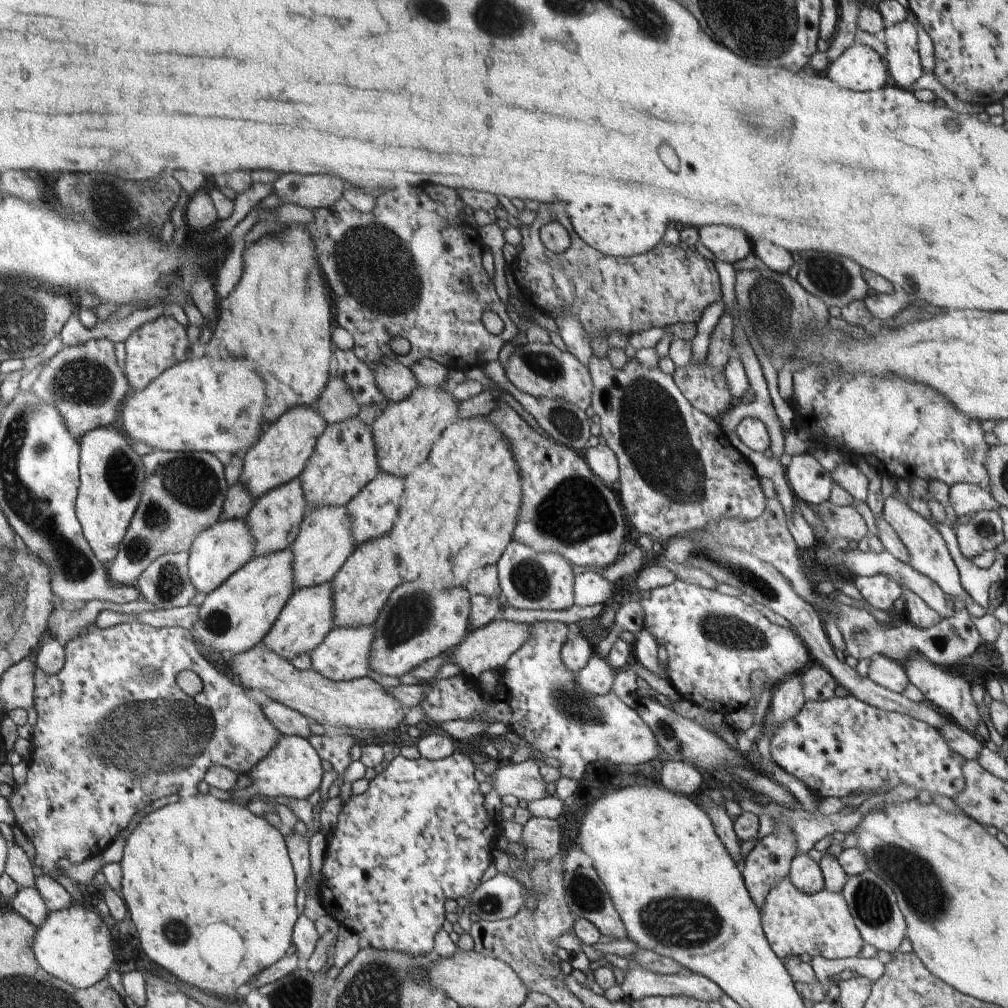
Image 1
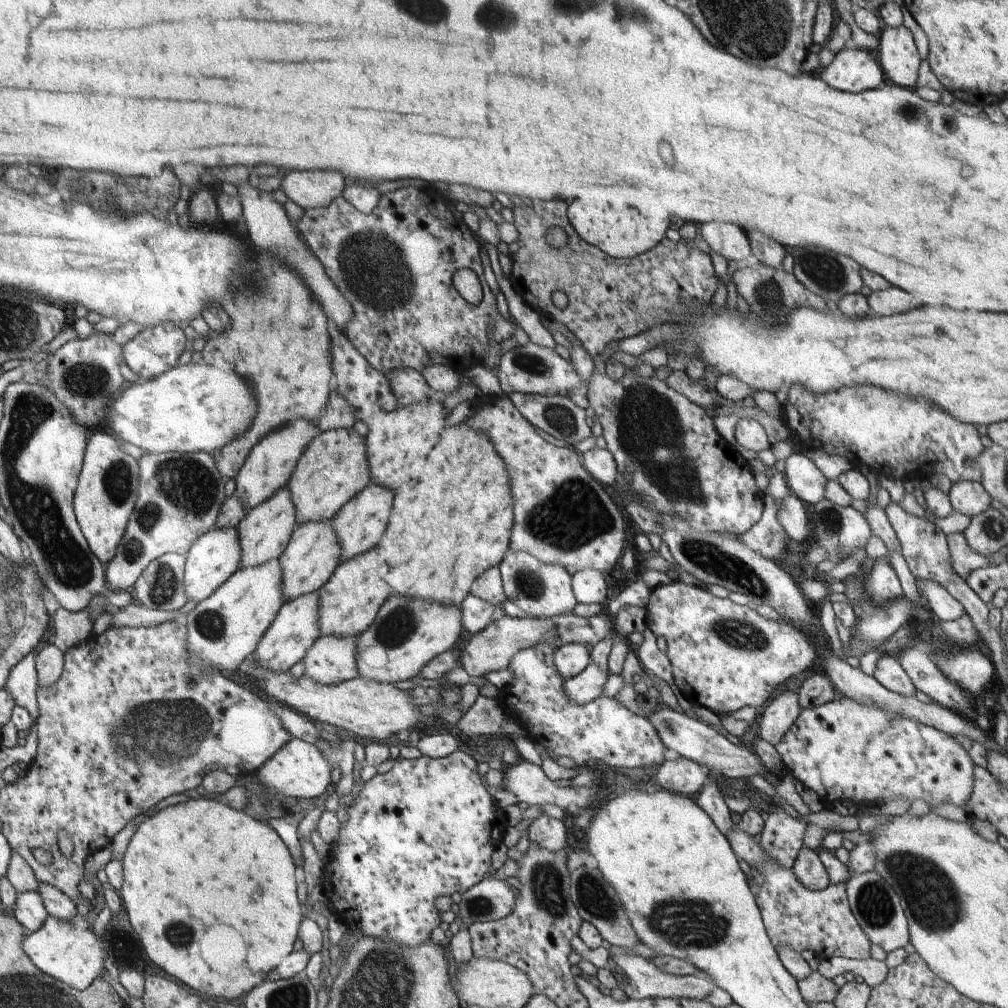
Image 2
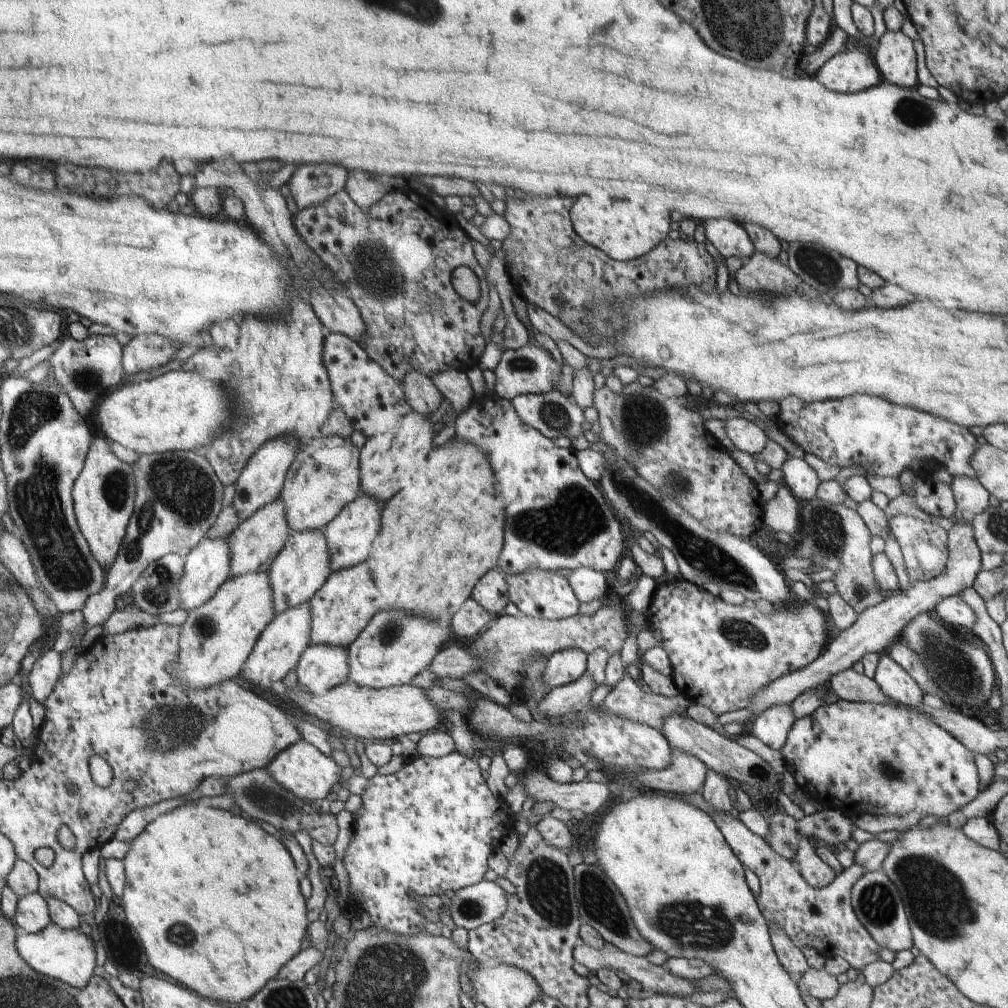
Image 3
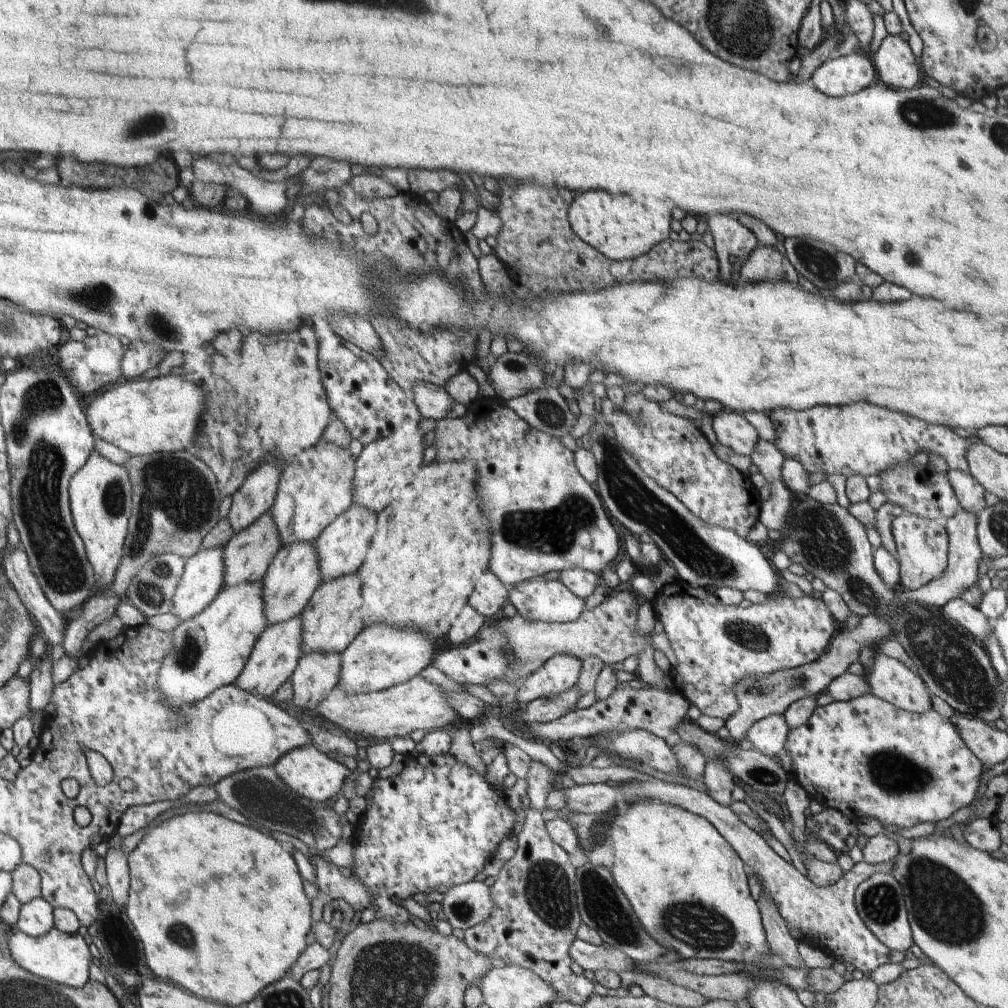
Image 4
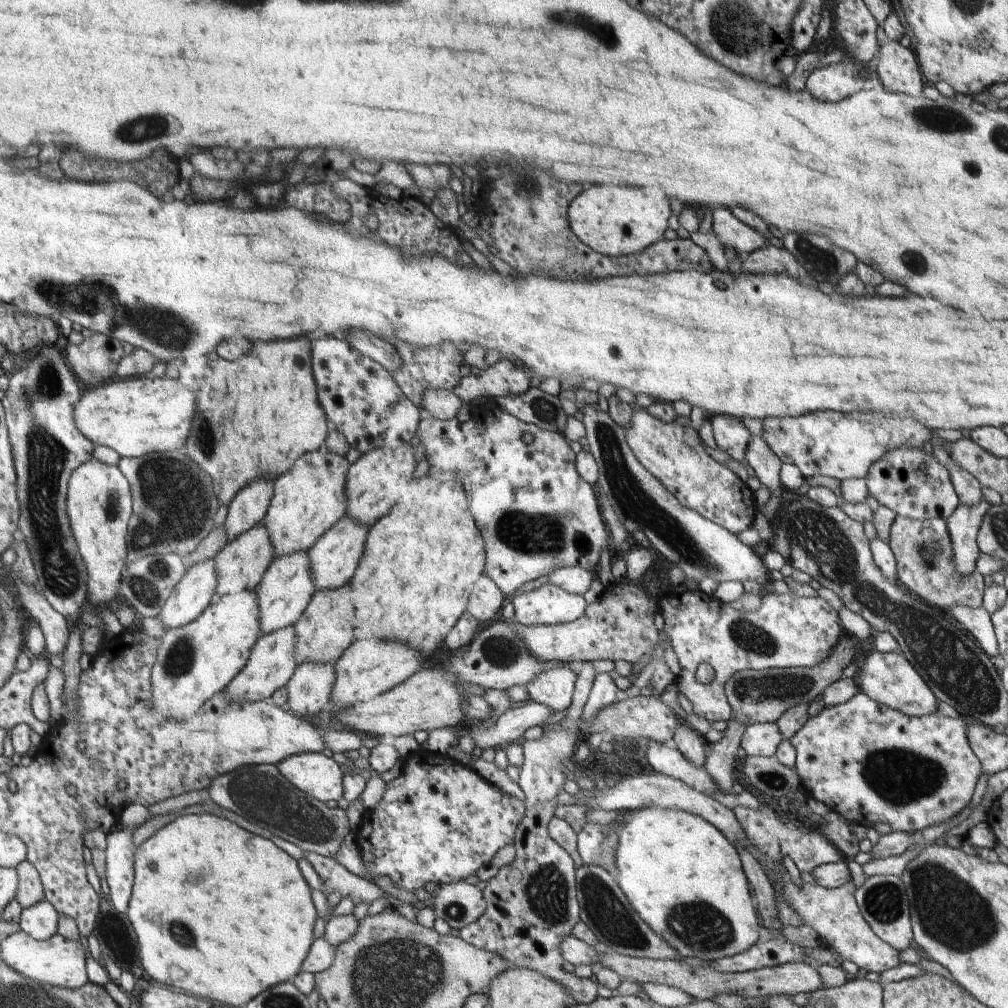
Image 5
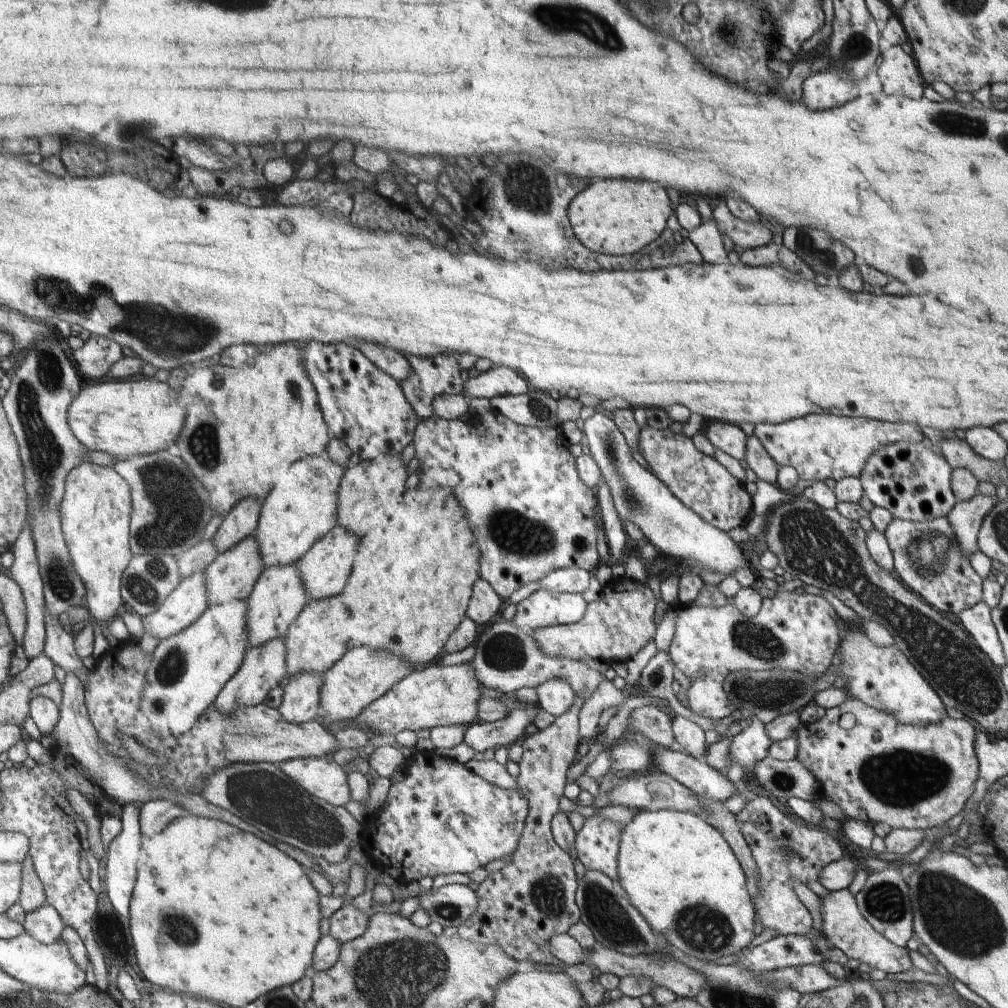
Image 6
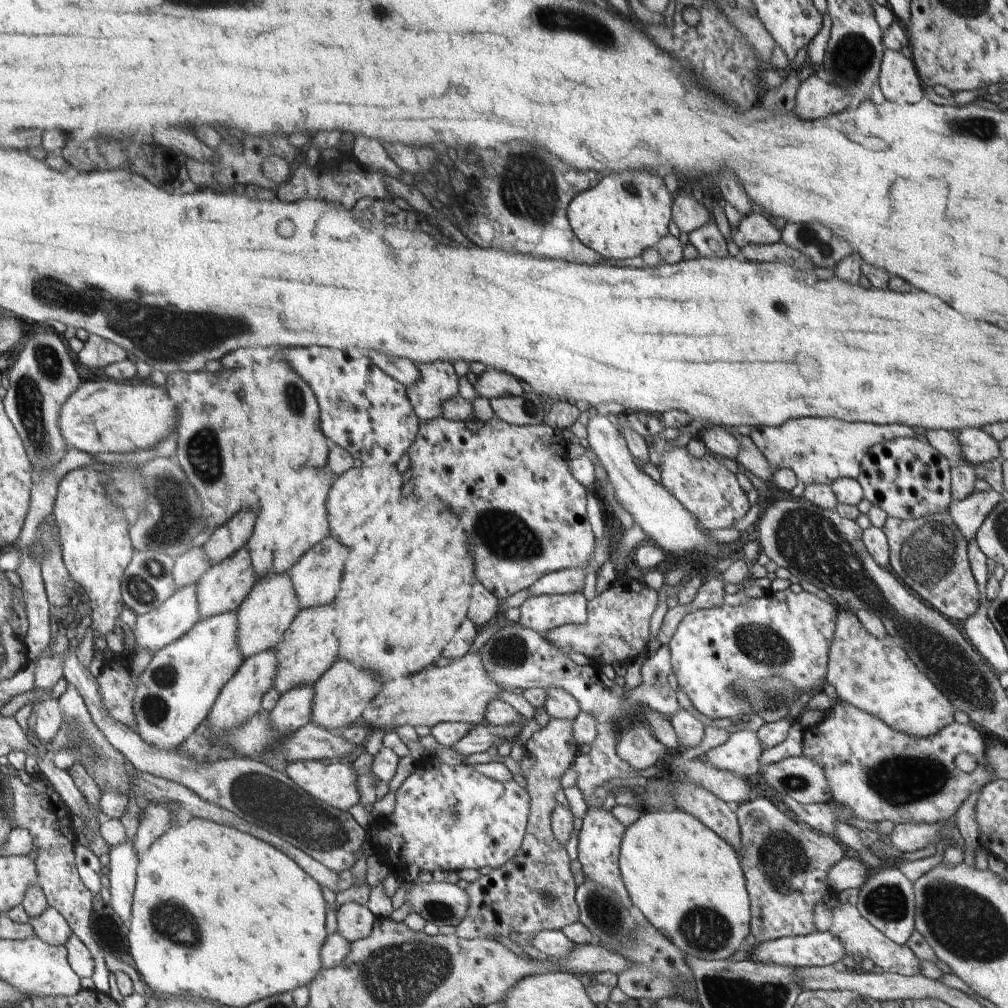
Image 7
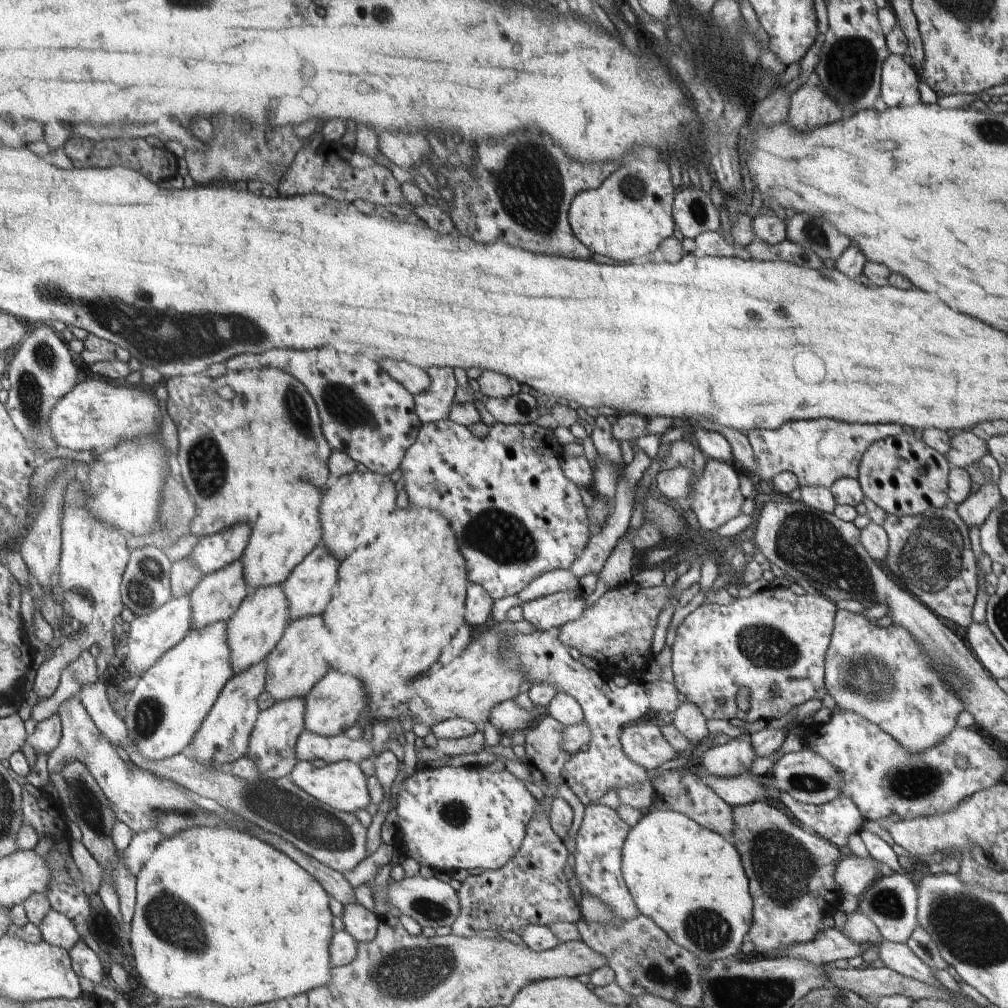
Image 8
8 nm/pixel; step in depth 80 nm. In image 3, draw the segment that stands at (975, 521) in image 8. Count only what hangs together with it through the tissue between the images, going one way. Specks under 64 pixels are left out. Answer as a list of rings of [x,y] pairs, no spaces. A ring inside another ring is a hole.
[[[964,520],[963,524],[955,524],[947,532],[947,545],[949,557],[946,565],[947,569],[942,575],[929,581],[917,582],[914,587],[900,590],[896,594],[890,594],[886,596],[884,601],[861,612],[851,627],[840,631],[838,637],[830,638],[826,652],[822,652],[822,655],[816,660],[813,660],[808,666],[799,671],[777,678],[757,693],[747,709],[751,716],[742,724],[748,724],[747,726],[749,726],[750,722],[754,721],[762,711],[777,704],[792,703],[804,691],[820,686],[828,686],[829,678],[832,675],[852,667],[852,664],[861,660],[864,654],[869,652],[885,653],[890,644],[898,640],[904,626],[912,619],[920,613],[932,612],[941,598],[959,596],[963,588],[972,587],[974,579],[981,569],[981,552],[976,544],[971,523]]]

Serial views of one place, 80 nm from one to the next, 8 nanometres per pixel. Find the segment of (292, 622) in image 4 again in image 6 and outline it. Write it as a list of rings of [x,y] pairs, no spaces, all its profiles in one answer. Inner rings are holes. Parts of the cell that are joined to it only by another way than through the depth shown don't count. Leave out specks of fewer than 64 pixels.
[[[276,637],[267,643],[250,647],[248,654],[241,664],[240,670],[222,688],[217,696],[217,709],[223,713],[231,713],[233,710],[244,707],[255,707],[266,701],[266,696],[272,688],[280,686],[280,682],[286,678],[287,648],[284,648],[282,637]]]

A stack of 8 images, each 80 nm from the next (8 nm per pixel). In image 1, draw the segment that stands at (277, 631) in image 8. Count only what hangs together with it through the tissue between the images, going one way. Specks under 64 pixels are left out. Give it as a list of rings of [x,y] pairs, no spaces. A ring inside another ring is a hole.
[[[347,505],[308,508],[301,522],[300,534],[290,547],[296,588],[316,587],[317,584],[332,581],[357,545]]]

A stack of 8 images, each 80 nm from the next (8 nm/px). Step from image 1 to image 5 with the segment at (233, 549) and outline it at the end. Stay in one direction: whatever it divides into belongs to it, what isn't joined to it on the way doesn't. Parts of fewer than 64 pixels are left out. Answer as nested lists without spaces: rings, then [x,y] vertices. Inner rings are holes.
[[[215,557],[197,562],[185,571],[185,576],[181,582],[177,584],[176,590],[169,596],[168,602],[164,608],[161,608],[161,614],[156,616],[162,620],[166,626],[166,630],[175,629],[188,623],[192,623],[204,612],[216,598],[217,594],[217,565]]]

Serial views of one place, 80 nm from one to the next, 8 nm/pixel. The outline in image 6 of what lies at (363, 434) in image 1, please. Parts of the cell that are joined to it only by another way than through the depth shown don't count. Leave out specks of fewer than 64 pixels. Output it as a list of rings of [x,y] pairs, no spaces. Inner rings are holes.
[[[326,452],[320,456],[307,456],[306,460],[298,460],[298,464],[288,470],[288,476],[264,497],[265,506],[262,506],[254,535],[259,540],[265,568],[296,562],[318,539],[338,525],[338,494],[345,471],[346,468],[328,458]]]

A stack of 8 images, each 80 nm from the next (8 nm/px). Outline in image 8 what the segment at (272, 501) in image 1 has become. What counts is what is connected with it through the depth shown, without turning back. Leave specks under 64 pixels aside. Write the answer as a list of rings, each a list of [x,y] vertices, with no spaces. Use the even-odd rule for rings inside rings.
[[[241,558],[216,572],[204,575],[190,594],[191,607],[193,608],[192,630],[208,626],[213,622],[228,621],[249,593],[250,588],[243,573],[243,560]]]

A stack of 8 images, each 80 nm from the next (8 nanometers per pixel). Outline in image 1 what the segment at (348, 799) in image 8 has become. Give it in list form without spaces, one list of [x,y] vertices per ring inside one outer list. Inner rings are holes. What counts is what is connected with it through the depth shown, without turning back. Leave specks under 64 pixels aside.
[[[282,734],[276,747],[246,772],[250,776],[252,794],[255,798],[260,795],[268,797],[291,796],[292,798],[308,798],[322,782],[324,768],[318,758],[318,752],[306,737]]]

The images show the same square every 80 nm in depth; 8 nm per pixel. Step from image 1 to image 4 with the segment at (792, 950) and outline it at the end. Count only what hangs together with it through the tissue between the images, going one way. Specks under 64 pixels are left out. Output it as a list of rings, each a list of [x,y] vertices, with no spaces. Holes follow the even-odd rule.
[[[661,780],[642,781],[640,783],[619,783],[618,786],[610,786],[607,783],[589,783],[582,785],[574,785],[572,788],[560,788],[564,791],[565,801],[567,802],[567,808],[572,808],[575,812],[590,813],[590,814],[604,814],[608,810],[612,810],[614,805],[626,806],[629,805],[634,798],[638,799],[651,799],[655,798],[685,808],[694,814],[703,816],[706,820],[710,821],[710,824],[714,825],[714,828],[726,839],[726,842],[730,844],[732,848],[738,853],[738,856],[742,859],[748,870],[758,876],[761,881],[763,890],[767,893],[767,896],[771,902],[776,906],[779,915],[785,920],[786,926],[791,930],[798,928],[799,938],[803,939],[803,942],[809,942],[812,946],[822,948],[826,953],[838,959],[842,962],[848,962],[852,964],[855,969],[862,970],[863,974],[868,974],[871,970],[874,970],[877,966],[889,962],[890,949],[866,926],[866,923],[859,915],[858,909],[855,905],[855,890],[856,887],[865,879],[870,878],[874,873],[884,872],[890,873],[893,867],[893,860],[885,862],[883,864],[873,865],[866,861],[857,862],[853,868],[844,872],[838,882],[827,887],[816,886],[808,877],[802,875],[792,863],[787,862],[784,858],[778,855],[767,843],[764,841],[764,837],[757,833],[753,828],[750,828],[745,822],[742,822],[736,813],[730,806],[719,805],[709,794],[701,792],[685,786],[684,784],[672,784],[670,782]]]

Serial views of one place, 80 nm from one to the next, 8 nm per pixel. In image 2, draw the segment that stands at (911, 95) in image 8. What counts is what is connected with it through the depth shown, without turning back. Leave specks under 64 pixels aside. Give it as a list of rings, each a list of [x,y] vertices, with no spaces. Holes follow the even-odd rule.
[[[907,26],[884,27],[879,35],[880,64],[886,81],[899,87],[916,89],[921,56]]]

